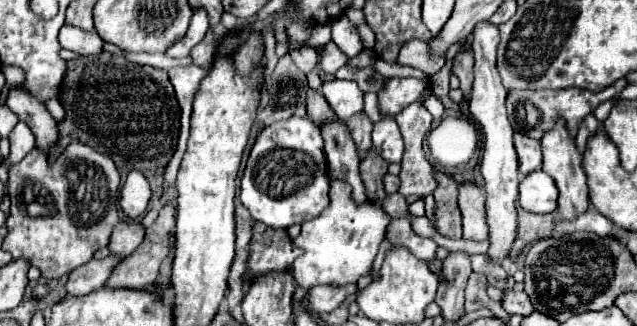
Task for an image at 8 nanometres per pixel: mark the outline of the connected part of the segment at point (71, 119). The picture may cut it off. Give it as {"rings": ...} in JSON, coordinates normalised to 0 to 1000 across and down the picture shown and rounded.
{"rings":[[[160,160],[160,166],[154,166],[154,178],[122,172],[116,190],[113,184],[107,190],[104,252],[97,258],[97,325],[104,337],[104,368],[100,368],[100,380],[91,380],[94,387],[94,436],[85,460],[85,479],[91,479],[91,454],[104,460],[104,448],[116,429],[138,442],[148,460],[154,460],[157,472],[166,472],[170,485],[179,491],[192,558],[204,521],[220,521],[226,540],[242,540],[239,607],[235,607],[235,620],[242,626],[248,613],[248,601],[254,595],[257,515],[264,509],[264,497],[276,460],[279,387],[283,387],[283,325],[276,313],[276,288],[267,258],[264,221],[239,209],[239,202],[195,190],[195,178],[179,172],[173,160]]]}

